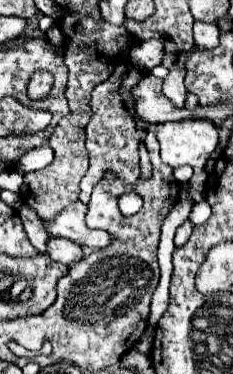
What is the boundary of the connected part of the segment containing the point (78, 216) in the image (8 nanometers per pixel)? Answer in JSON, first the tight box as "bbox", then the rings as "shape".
{"bbox":[44,201,112,249],"shape":[[[76,201],[68,205],[62,213],[58,213],[52,221],[44,221],[44,229],[48,237],[64,237],[78,245],[88,245],[92,249],[106,247],[112,239],[102,229],[90,229],[84,221],[86,217],[86,205],[82,201]]]}

